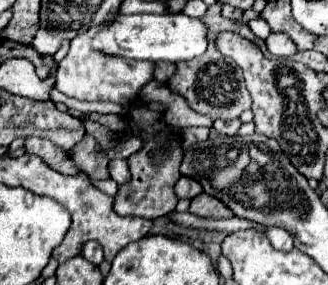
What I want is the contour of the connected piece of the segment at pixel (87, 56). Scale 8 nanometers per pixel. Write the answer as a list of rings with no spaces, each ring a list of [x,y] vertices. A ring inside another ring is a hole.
[[[91,28],[71,40],[69,52],[57,68],[55,88],[65,96],[77,100],[111,100],[125,104],[135,98],[141,86],[153,78],[153,62],[127,62],[121,58],[103,58],[103,54],[95,54],[95,50],[91,50],[91,38],[95,36],[95,30],[97,28]]]

